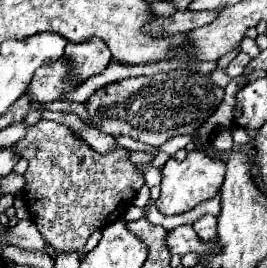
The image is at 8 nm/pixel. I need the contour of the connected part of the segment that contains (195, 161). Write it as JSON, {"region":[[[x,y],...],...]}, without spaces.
{"region":[[[194,149],[186,155],[184,161],[178,161],[174,157],[170,157],[162,169],[162,183],[160,183],[160,197],[156,201],[156,207],[162,215],[180,215],[186,213],[190,209],[194,209],[198,203],[212,199],[222,181],[224,181],[224,173],[226,173],[226,165],[220,159],[210,159],[206,157],[204,151]]]}

